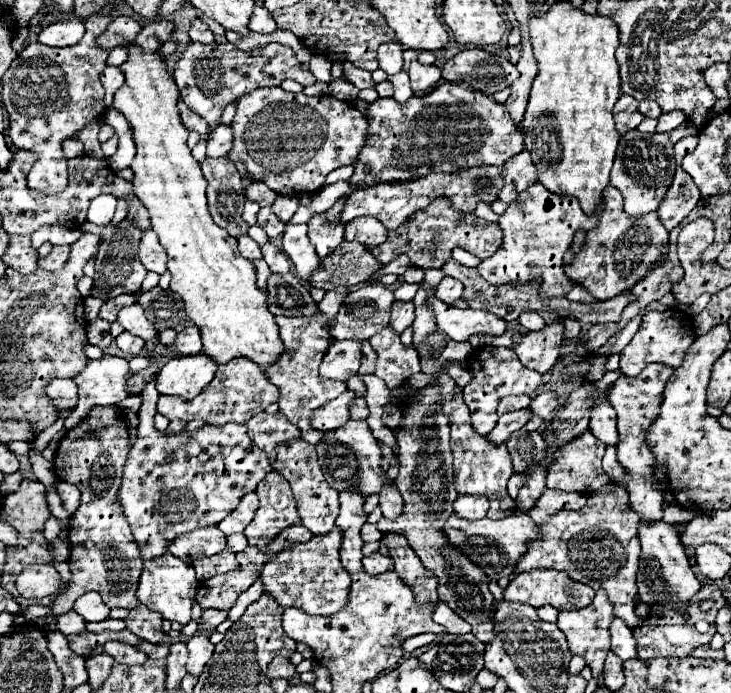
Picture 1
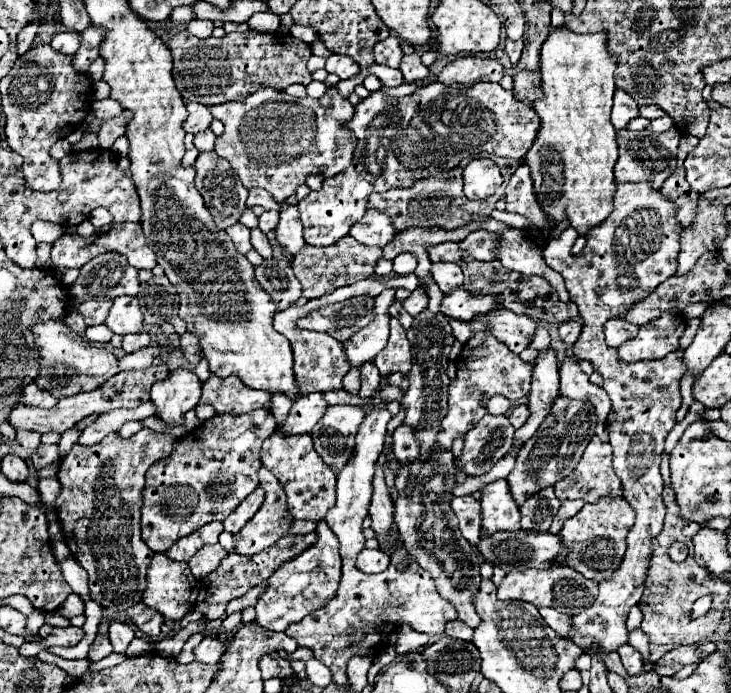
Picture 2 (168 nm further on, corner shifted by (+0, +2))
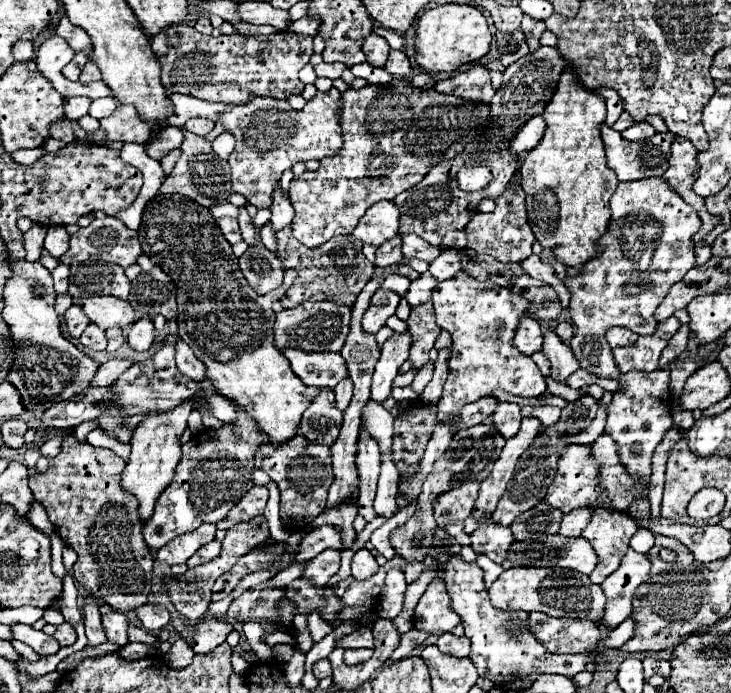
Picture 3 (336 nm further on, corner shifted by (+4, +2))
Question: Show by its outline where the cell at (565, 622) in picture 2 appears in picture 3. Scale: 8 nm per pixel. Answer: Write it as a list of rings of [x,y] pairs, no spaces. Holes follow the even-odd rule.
[[[544,613],[528,615],[528,631],[552,653],[584,653],[596,649],[600,629],[588,619],[554,619]]]

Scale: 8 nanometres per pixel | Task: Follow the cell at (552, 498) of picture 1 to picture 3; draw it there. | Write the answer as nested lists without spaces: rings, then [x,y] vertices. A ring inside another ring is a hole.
[[[576,509],[576,511],[566,513],[564,519],[562,519],[560,533],[566,535],[566,537],[580,537],[580,533],[588,525],[590,517],[592,517],[592,511],[590,509]]]

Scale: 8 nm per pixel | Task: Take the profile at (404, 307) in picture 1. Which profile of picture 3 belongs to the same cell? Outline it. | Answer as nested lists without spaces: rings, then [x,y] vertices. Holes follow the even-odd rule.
[[[426,271],[422,273],[416,281],[410,283],[408,291],[406,291],[406,301],[410,303],[410,307],[418,307],[422,303],[426,303],[432,297],[432,291],[436,287],[436,279],[432,279],[432,275]]]

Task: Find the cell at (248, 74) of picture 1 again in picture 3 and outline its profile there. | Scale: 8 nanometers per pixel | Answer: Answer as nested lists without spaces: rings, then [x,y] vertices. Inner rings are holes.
[[[170,25],[152,41],[152,51],[162,65],[162,85],[168,93],[184,93],[204,101],[220,101],[220,103],[234,103],[242,105],[252,101],[252,97],[274,97],[274,99],[288,99],[290,95],[300,95],[304,83],[298,79],[298,71],[310,61],[312,57],[312,37],[310,35],[296,35],[292,31],[280,31],[272,35],[260,37],[244,37],[244,35],[204,35],[198,33],[190,25]]]

